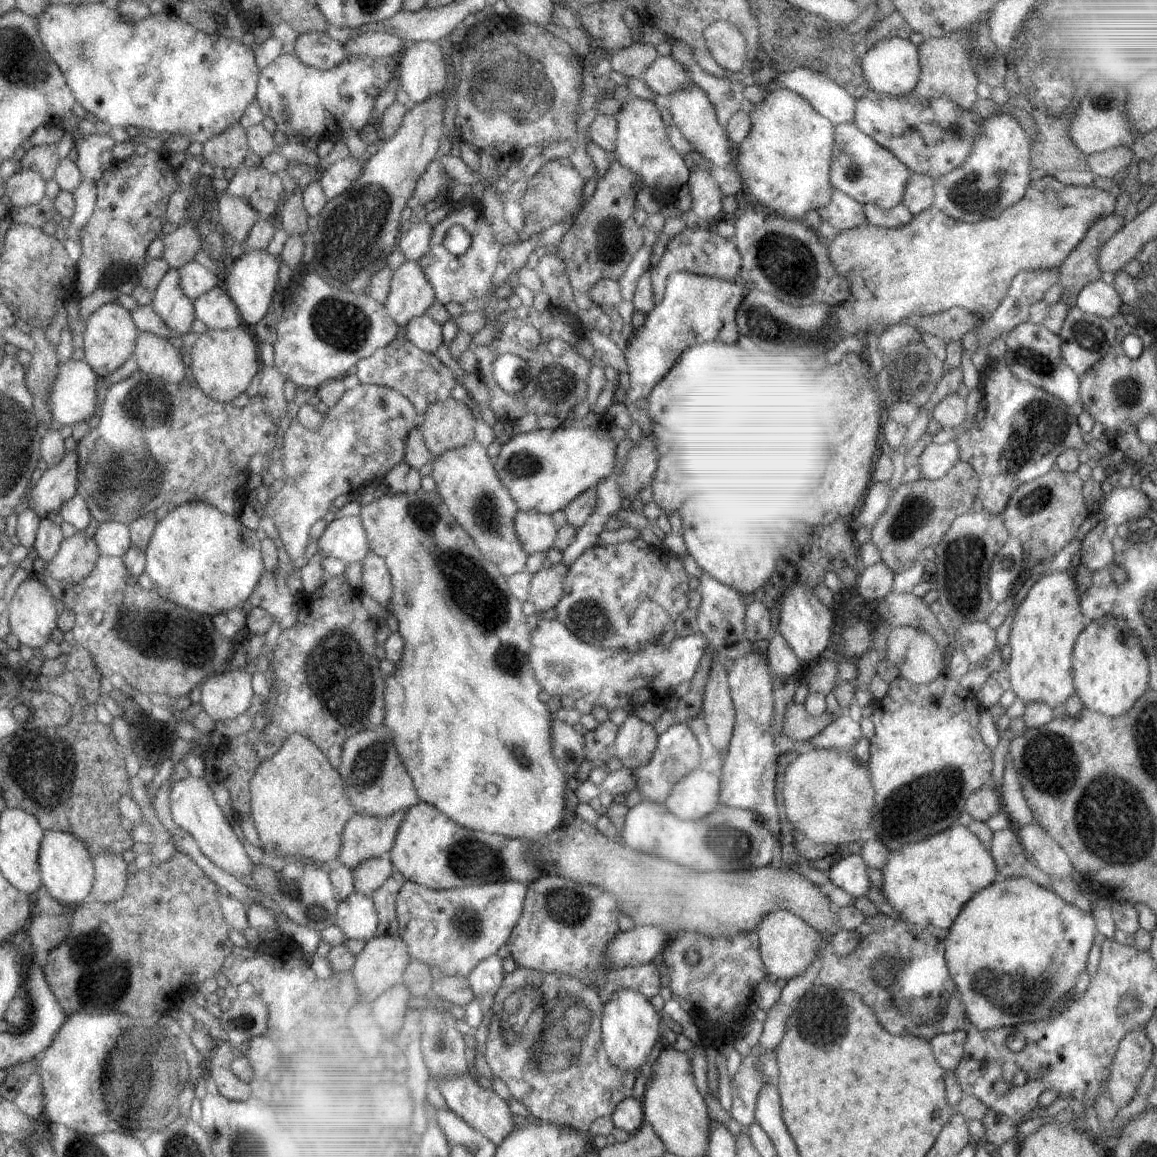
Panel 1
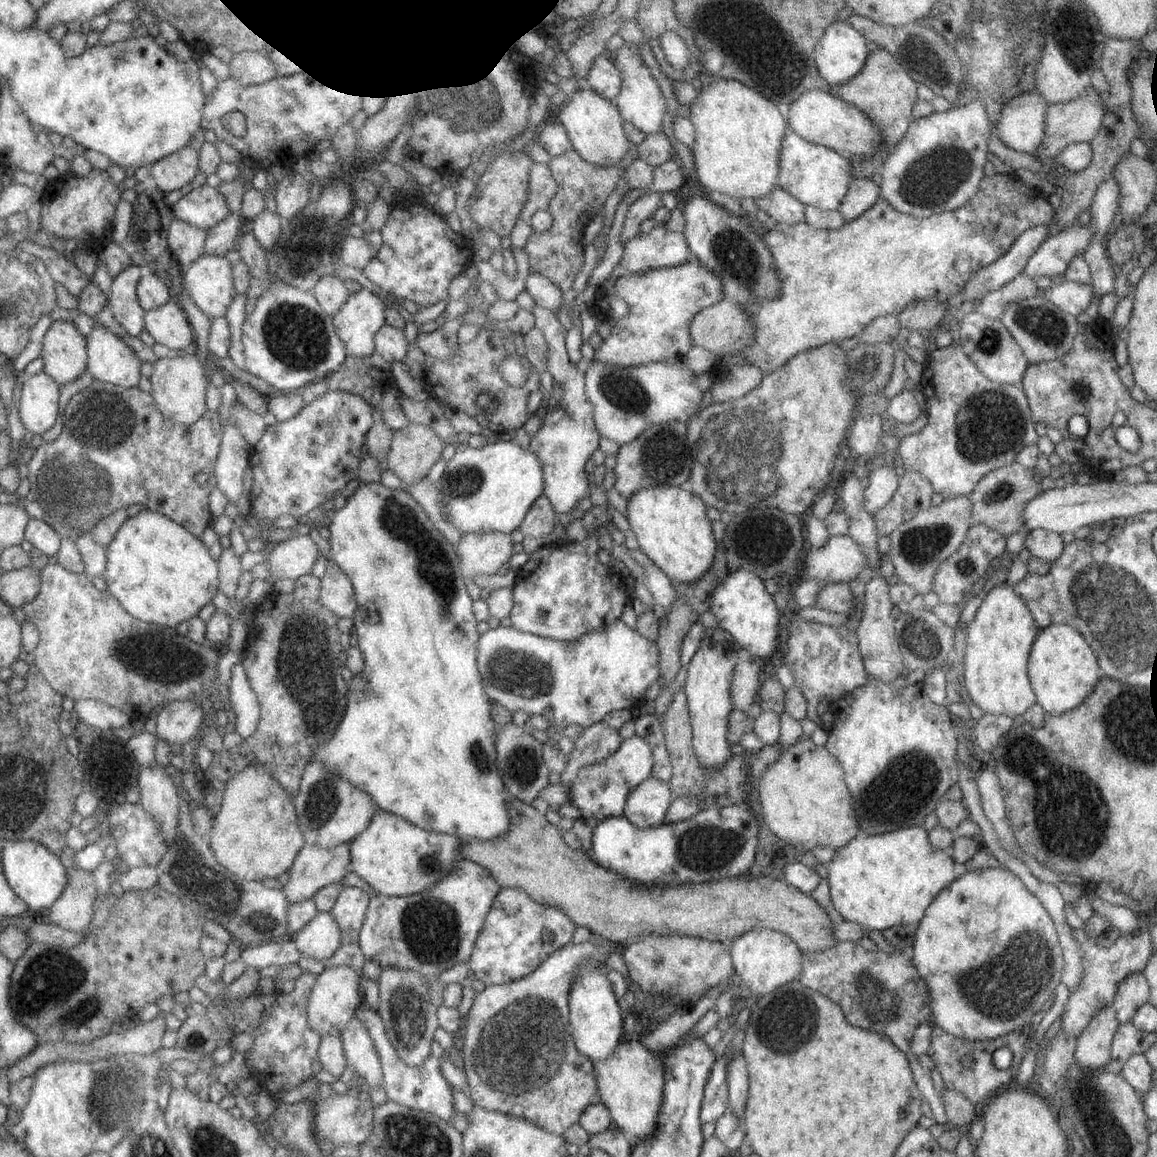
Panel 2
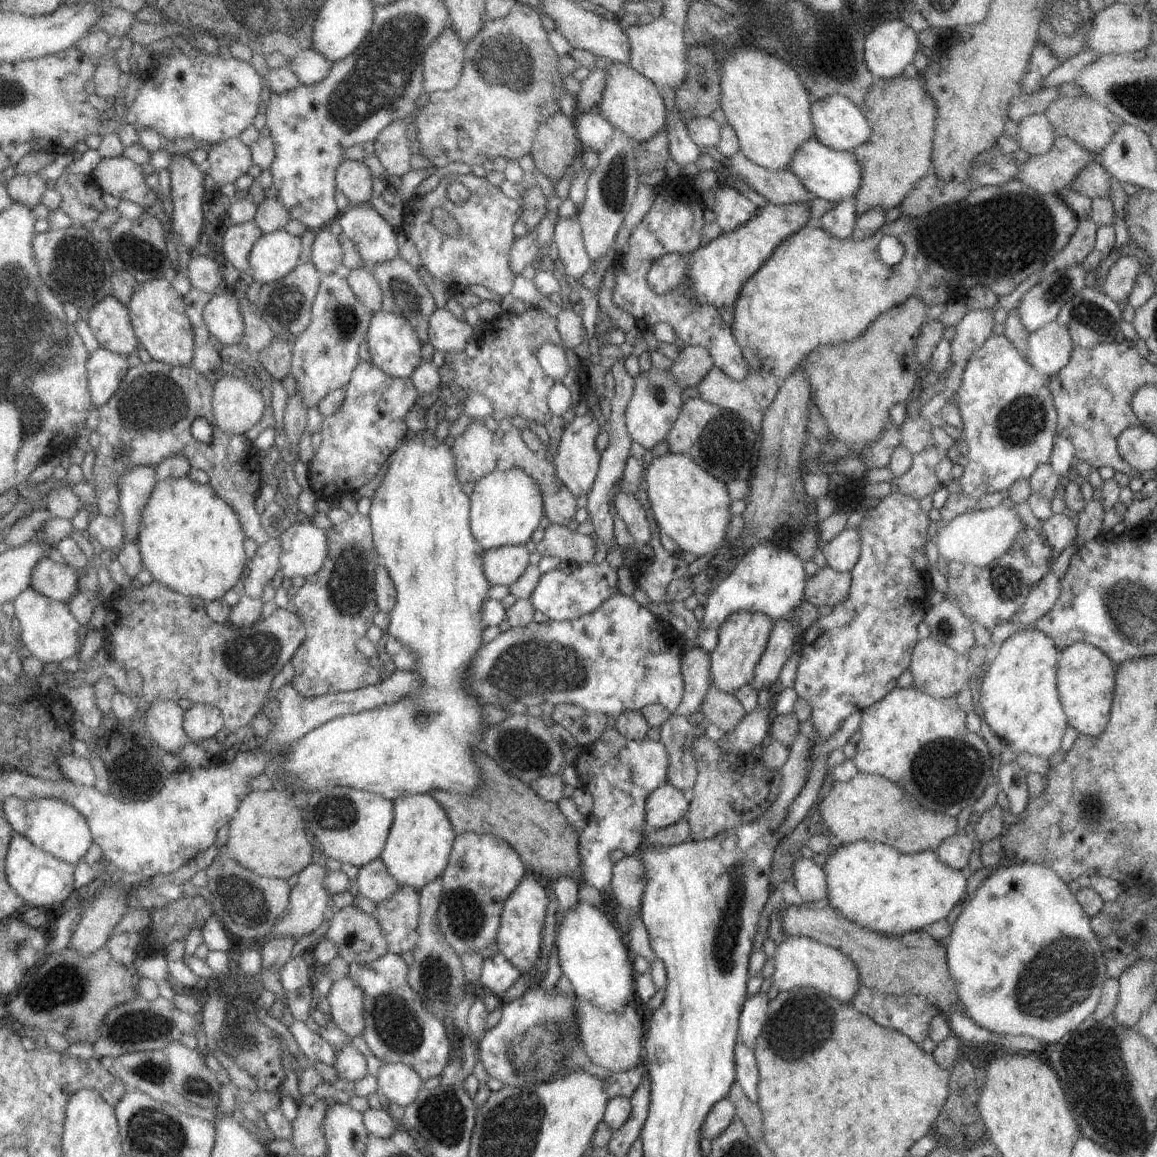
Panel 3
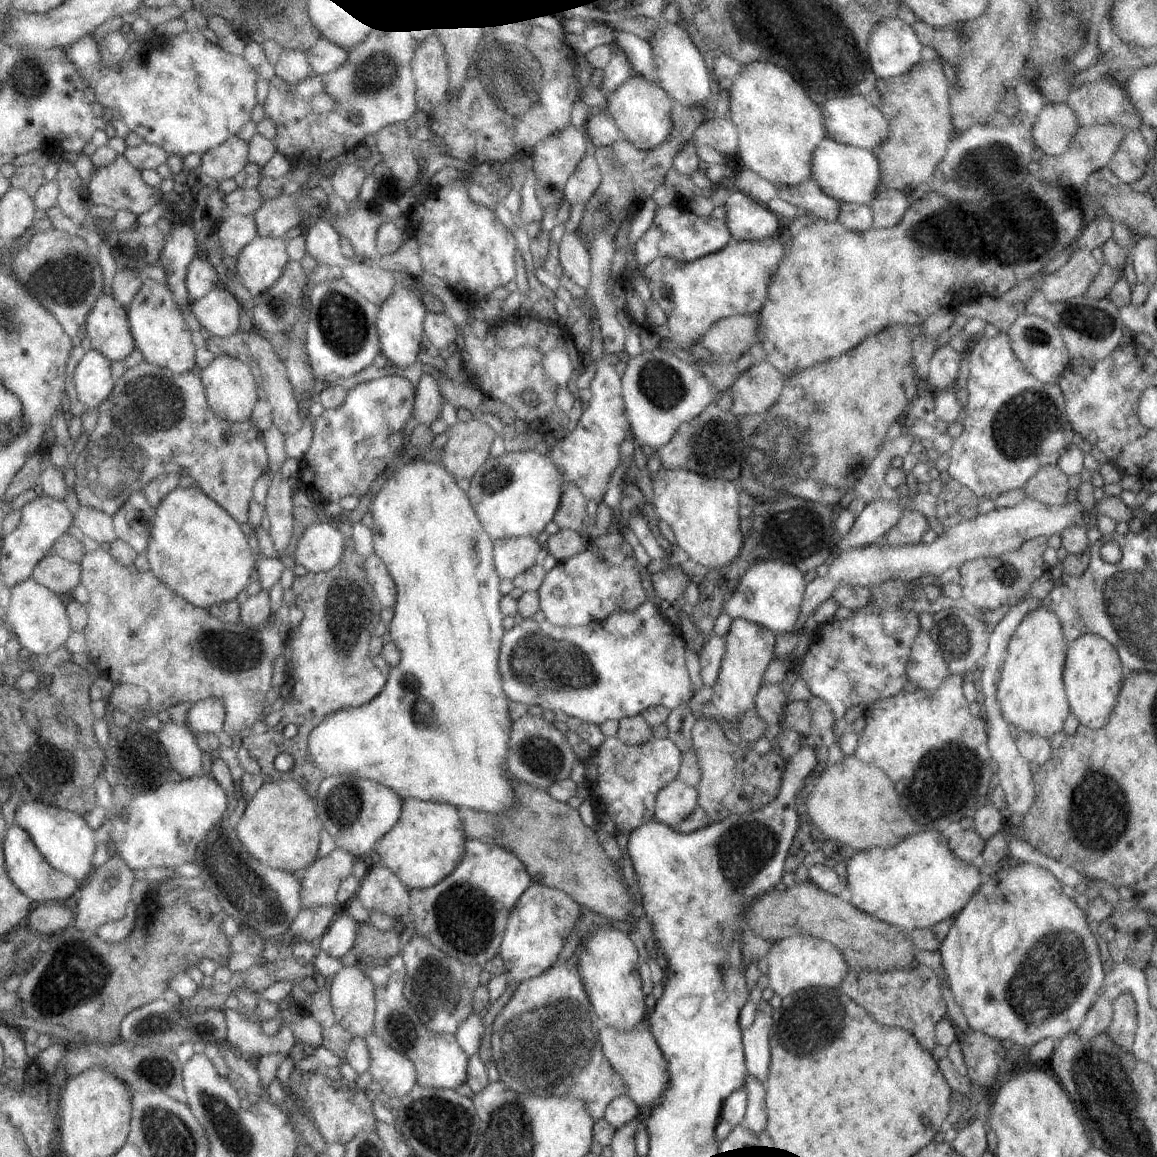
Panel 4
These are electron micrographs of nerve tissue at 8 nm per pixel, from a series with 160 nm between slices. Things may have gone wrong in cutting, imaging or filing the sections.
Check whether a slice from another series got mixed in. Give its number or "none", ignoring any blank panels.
none

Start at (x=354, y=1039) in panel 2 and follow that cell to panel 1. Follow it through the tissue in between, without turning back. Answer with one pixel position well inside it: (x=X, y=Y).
(x=389, y=1011)

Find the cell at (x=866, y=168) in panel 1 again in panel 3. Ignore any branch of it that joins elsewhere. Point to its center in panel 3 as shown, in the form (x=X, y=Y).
(x=832, y=175)

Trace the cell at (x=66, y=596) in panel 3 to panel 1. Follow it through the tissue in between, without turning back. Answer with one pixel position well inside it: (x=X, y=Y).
(x=79, y=557)

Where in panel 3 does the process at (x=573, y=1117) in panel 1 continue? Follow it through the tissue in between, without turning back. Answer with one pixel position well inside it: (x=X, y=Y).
(x=536, y=1042)

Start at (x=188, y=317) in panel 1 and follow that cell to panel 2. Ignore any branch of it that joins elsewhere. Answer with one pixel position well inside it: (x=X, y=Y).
(x=125, y=304)

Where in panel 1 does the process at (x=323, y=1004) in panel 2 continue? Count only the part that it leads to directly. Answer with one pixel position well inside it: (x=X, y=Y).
(x=380, y=964)

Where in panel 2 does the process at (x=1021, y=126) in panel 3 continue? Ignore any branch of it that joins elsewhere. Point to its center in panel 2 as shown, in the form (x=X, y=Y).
(x=1021, y=127)

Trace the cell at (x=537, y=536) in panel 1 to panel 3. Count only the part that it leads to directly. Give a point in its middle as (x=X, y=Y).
(x=502, y=567)

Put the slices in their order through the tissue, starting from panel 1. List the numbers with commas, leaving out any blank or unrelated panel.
1, 2, 4, 3

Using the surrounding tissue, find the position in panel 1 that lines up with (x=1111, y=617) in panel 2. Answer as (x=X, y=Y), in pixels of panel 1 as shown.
(x=1150, y=622)

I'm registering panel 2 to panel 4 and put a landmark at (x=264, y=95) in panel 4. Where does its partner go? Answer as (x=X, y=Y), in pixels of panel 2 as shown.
(x=214, y=109)

